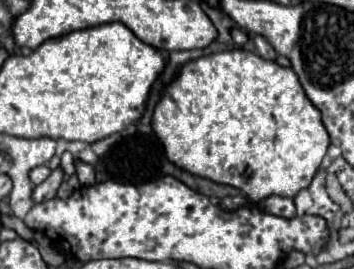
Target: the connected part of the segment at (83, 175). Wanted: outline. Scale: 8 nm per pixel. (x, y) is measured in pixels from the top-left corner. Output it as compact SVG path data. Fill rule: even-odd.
M75 160L75 170L77 170L77 178L83 186L93 186L95 184L95 170L91 164L83 162L83 160Z

